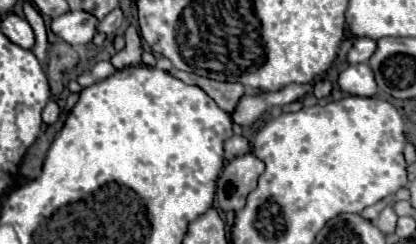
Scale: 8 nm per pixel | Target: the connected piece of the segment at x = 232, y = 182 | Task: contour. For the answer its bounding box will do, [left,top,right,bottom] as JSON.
[217,153,263,211]

